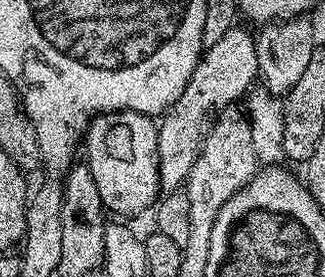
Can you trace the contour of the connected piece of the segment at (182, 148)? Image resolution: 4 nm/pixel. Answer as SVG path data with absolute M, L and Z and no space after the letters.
M237 25L226 33L226 37L219 39L217 44L208 47L200 56L200 64L194 69L182 97L174 101L174 105L169 107L159 120L157 131L158 139L158 157L159 157L159 177L160 186L163 190L177 190L183 186L187 180L190 169L193 167L200 146L203 143L205 135L211 127L216 116L224 110L239 104L247 96L248 92L253 90L257 82L260 70L258 69L258 57L256 56L256 41L253 32L248 32L249 28L244 25Z

